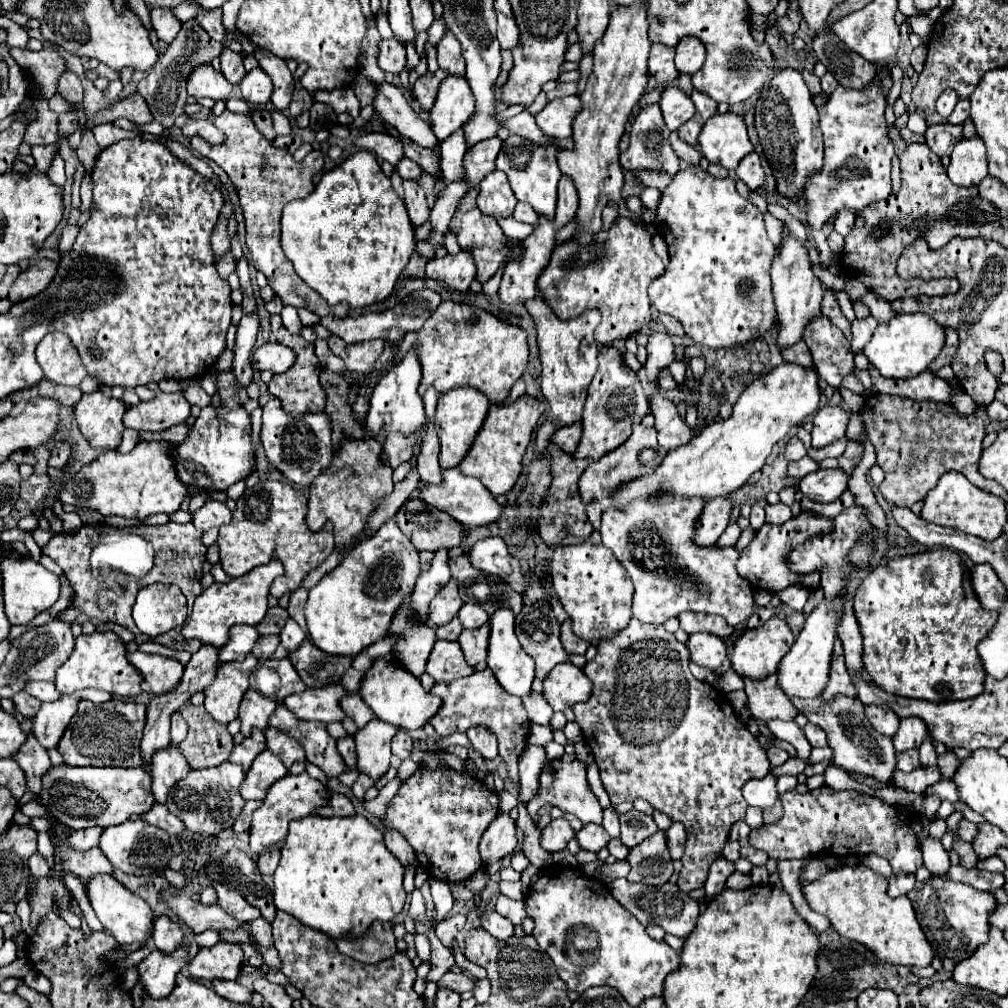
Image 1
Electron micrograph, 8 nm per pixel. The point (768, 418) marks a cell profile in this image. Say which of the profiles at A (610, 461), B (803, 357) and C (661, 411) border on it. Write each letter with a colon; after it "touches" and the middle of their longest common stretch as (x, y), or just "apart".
A: touches (638, 478)
B: touches (798, 364)
C: touches (688, 442)

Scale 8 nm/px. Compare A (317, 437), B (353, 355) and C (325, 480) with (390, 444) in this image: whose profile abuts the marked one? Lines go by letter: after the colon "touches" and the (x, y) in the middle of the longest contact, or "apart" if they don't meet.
A: apart
B: apart
C: touches (381, 455)

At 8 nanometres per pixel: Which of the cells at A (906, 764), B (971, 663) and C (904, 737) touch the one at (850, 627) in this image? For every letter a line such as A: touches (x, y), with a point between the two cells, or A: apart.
A: apart
B: touches (859, 632)
C: apart

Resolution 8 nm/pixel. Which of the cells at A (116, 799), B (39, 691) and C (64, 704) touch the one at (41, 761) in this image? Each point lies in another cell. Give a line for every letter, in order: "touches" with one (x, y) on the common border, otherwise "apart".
A: touches (42, 782)
B: apart
C: touches (37, 740)

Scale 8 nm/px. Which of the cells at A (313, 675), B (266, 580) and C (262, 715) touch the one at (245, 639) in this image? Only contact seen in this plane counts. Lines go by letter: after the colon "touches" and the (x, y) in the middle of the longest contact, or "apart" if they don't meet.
A: apart
B: touches (236, 625)
C: apart

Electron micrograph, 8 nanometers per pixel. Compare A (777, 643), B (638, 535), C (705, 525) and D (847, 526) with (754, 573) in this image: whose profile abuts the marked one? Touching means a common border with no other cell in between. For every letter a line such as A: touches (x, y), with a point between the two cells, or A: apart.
A: apart
B: touches (741, 574)
C: apart
D: touches (804, 542)

